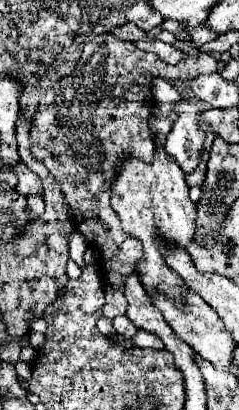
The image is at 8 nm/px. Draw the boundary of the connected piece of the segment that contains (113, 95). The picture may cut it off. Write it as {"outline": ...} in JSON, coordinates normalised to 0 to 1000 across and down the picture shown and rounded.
{"outline":[[[427,80],[427,85],[393,90],[385,100],[368,100],[368,105],[343,115],[335,149],[318,154],[318,163],[301,168],[301,178],[268,183],[268,178],[259,178],[259,159],[234,159],[234,163],[251,163],[251,173],[226,173],[226,159],[209,159],[209,163],[201,163],[201,178],[184,183],[184,193],[159,193],[134,212],[100,212],[92,237],[84,237],[84,266],[117,266],[117,285],[126,285],[126,300],[134,300],[134,310],[126,310],[126,373],[134,373],[134,378],[218,422],[218,432],[251,446],[259,476],[268,476],[268,485],[285,490],[285,500],[293,500],[293,510],[301,510],[301,534],[310,534],[318,559],[368,583],[377,602],[385,602],[385,607],[410,607],[418,622],[435,627],[435,632],[410,637],[410,661],[418,661],[418,671],[427,671],[427,680],[435,680],[435,700],[444,700],[444,705],[435,705],[435,715],[444,715],[444,744],[427,749],[427,763],[435,763],[435,773],[477,778],[477,773],[494,773],[494,768],[527,768],[536,734],[527,734],[527,720],[519,720],[519,685],[527,685],[527,676],[569,671],[569,641],[603,627],[603,612],[594,612],[594,598],[577,598],[577,588],[569,588],[552,573],[536,573],[536,568],[510,563],[510,554],[502,554],[502,529],[494,529],[485,515],[469,515],[469,505],[460,505],[469,417],[485,412],[485,398],[494,398],[502,378],[569,378],[577,388],[603,388],[603,393],[619,393],[619,398],[628,398],[636,383],[644,383],[644,339],[636,339],[628,310],[619,310],[619,285],[628,285],[628,271],[636,271],[636,256],[644,256],[644,237],[636,237],[636,222],[628,222],[636,193],[644,193],[644,188],[678,188],[678,193],[695,193],[695,198],[812,193],[820,183],[862,183],[862,178],[912,173],[912,149],[904,149],[895,139],[870,139],[870,134],[845,134],[845,139],[795,139],[795,134],[787,134],[787,139],[778,139],[770,149],[753,149],[745,159],[695,159],[695,154],[669,149],[644,129],[611,129],[611,124],[577,120],[577,115],[569,115],[561,105],[544,105],[544,100],[502,100],[502,95],[469,90],[460,80]]]}

